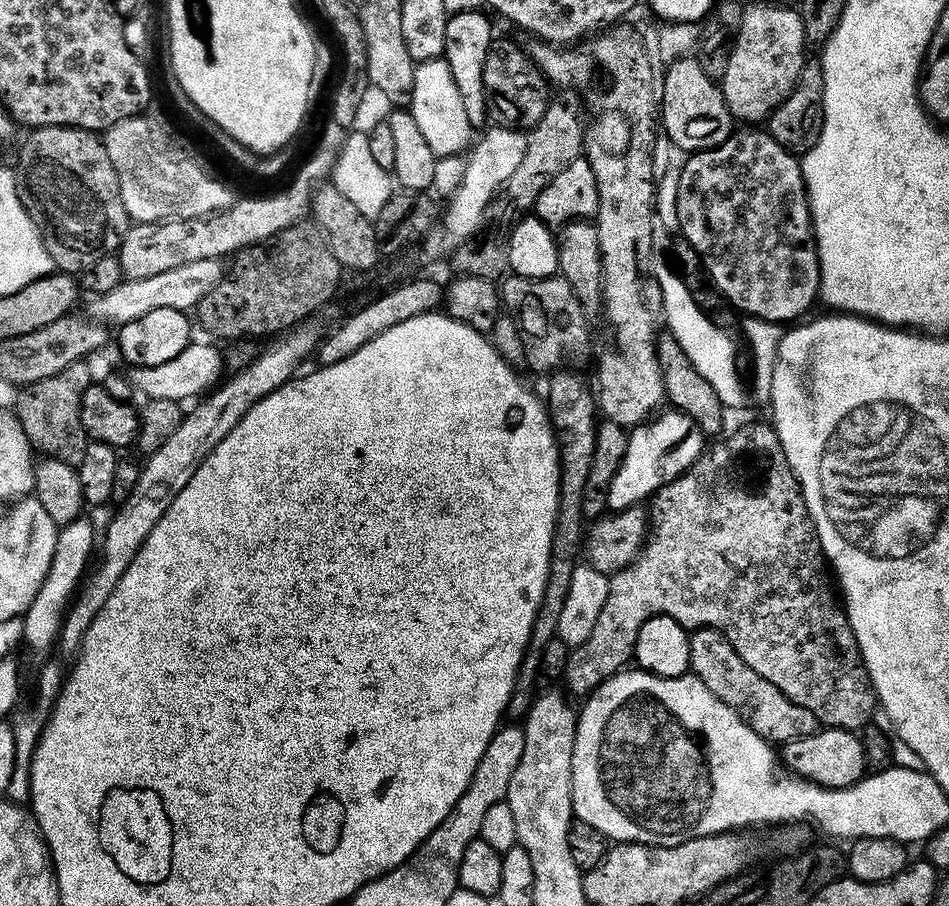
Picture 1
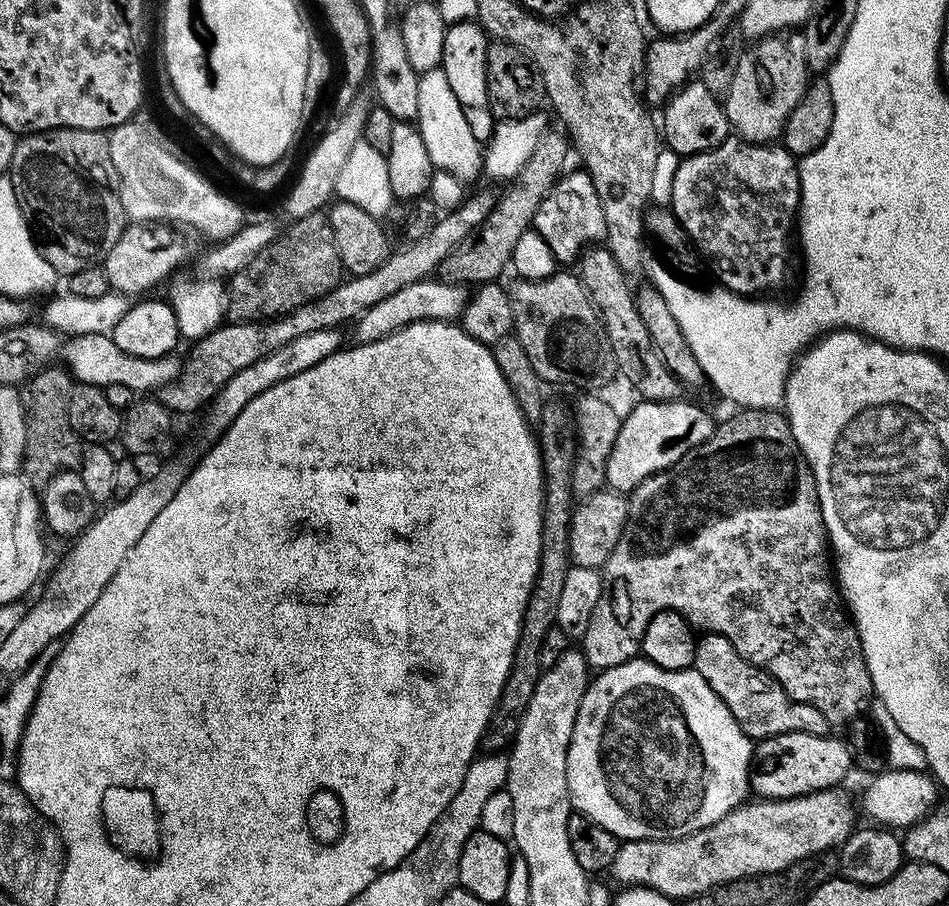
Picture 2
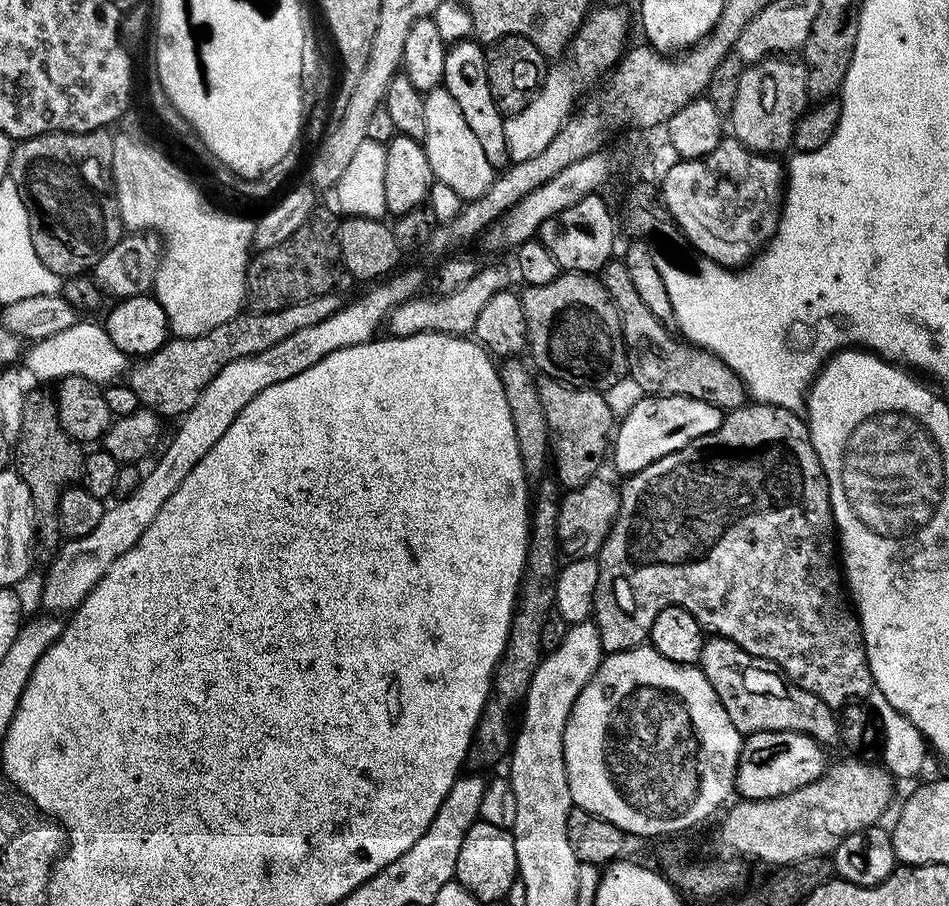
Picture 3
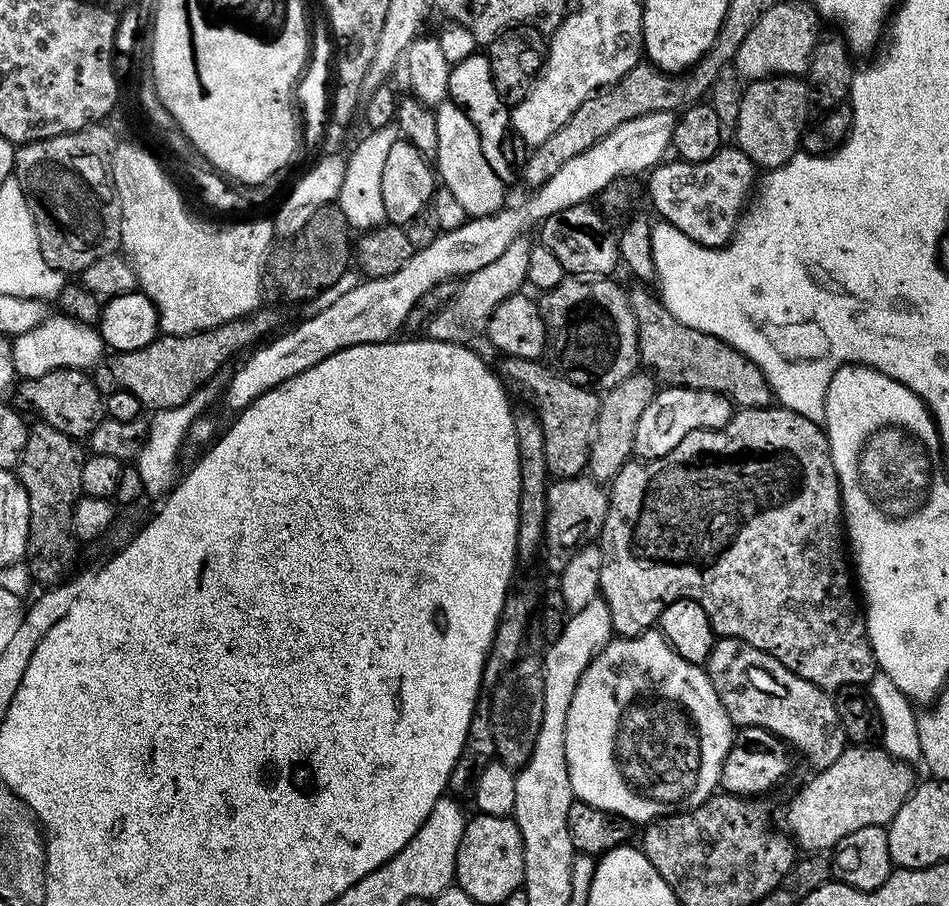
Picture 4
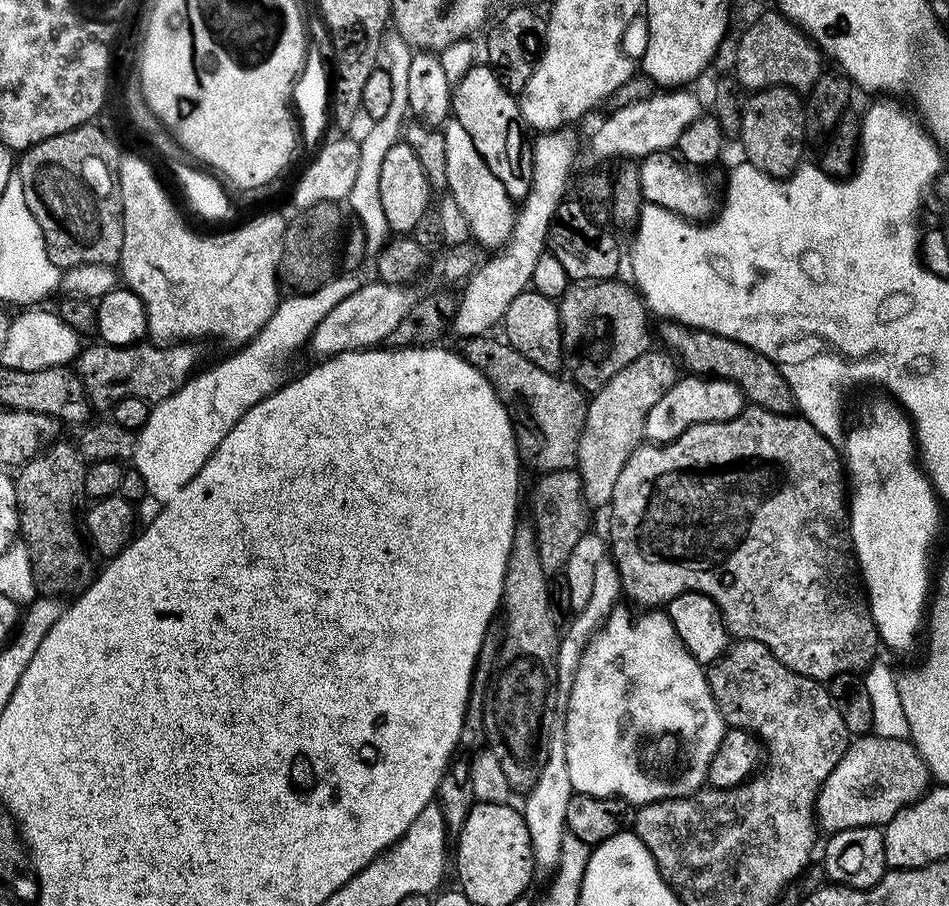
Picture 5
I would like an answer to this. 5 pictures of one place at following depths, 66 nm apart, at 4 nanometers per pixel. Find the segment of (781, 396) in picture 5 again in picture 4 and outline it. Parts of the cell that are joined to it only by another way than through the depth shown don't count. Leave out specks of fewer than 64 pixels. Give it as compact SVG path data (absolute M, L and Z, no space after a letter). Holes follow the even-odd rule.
M636 287L640 288L629 291L629 300L631 302L631 312L635 318L640 361L657 381L669 387L702 389L722 393L723 396L731 400L733 405L740 408L766 408L771 405L774 398L772 390L756 363L750 362L740 351L734 350L733 347L722 342L721 339L714 338L713 335L694 330L693 327L678 322L657 297L650 297L649 292L644 289L647 287Z

